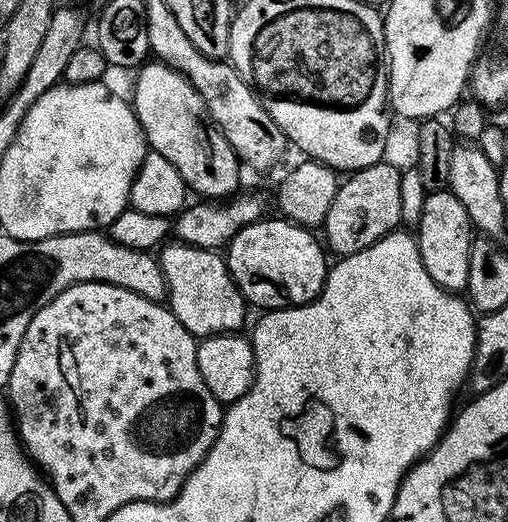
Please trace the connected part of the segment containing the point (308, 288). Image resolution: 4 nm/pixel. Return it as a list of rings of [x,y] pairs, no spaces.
[[[263,217],[257,223],[240,229],[240,233],[232,237],[224,251],[234,284],[240,289],[247,304],[254,306],[255,303],[262,307],[258,309],[298,307],[302,303],[311,303],[326,284],[327,252],[319,236],[317,239],[313,230],[299,227],[285,217],[277,218]]]

